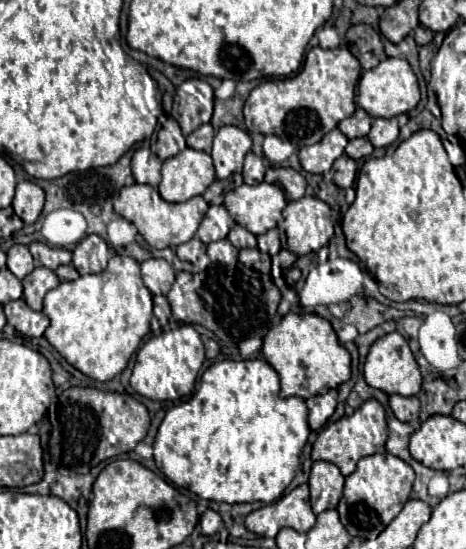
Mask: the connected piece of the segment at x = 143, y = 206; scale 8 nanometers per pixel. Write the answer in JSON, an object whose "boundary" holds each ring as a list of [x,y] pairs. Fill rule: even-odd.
{"boundary":[[[132,184],[132,186],[124,186],[118,192],[118,198],[114,200],[114,210],[120,216],[124,216],[128,222],[132,222],[152,248],[176,248],[184,242],[188,242],[196,234],[206,210],[208,210],[208,204],[202,196],[194,196],[180,204],[166,202],[166,200],[162,200],[162,196],[158,194],[156,188],[152,188],[148,184]]]}

